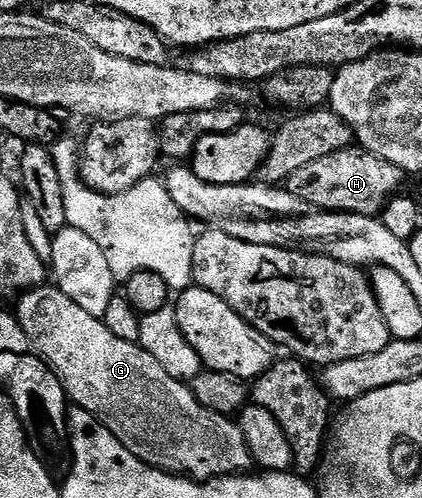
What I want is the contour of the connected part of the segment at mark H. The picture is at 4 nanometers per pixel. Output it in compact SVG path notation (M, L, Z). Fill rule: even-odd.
M348 148L332 152L329 156L321 156L321 160L313 160L313 164L305 164L305 168L289 176L285 189L297 196L297 200L305 200L305 204L313 204L318 210L373 218L382 215L389 199L402 191L399 189L403 181L403 170L389 164L389 160L381 160L381 156L370 154L362 148Z

